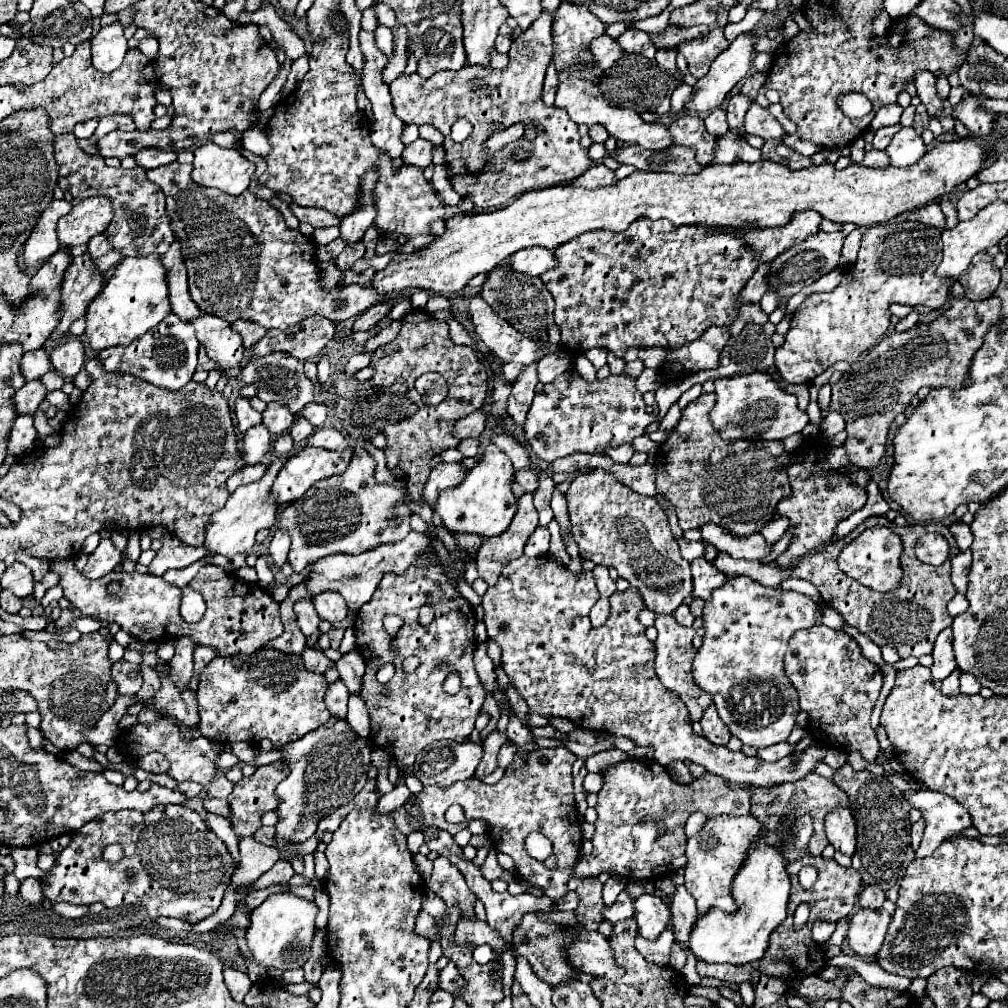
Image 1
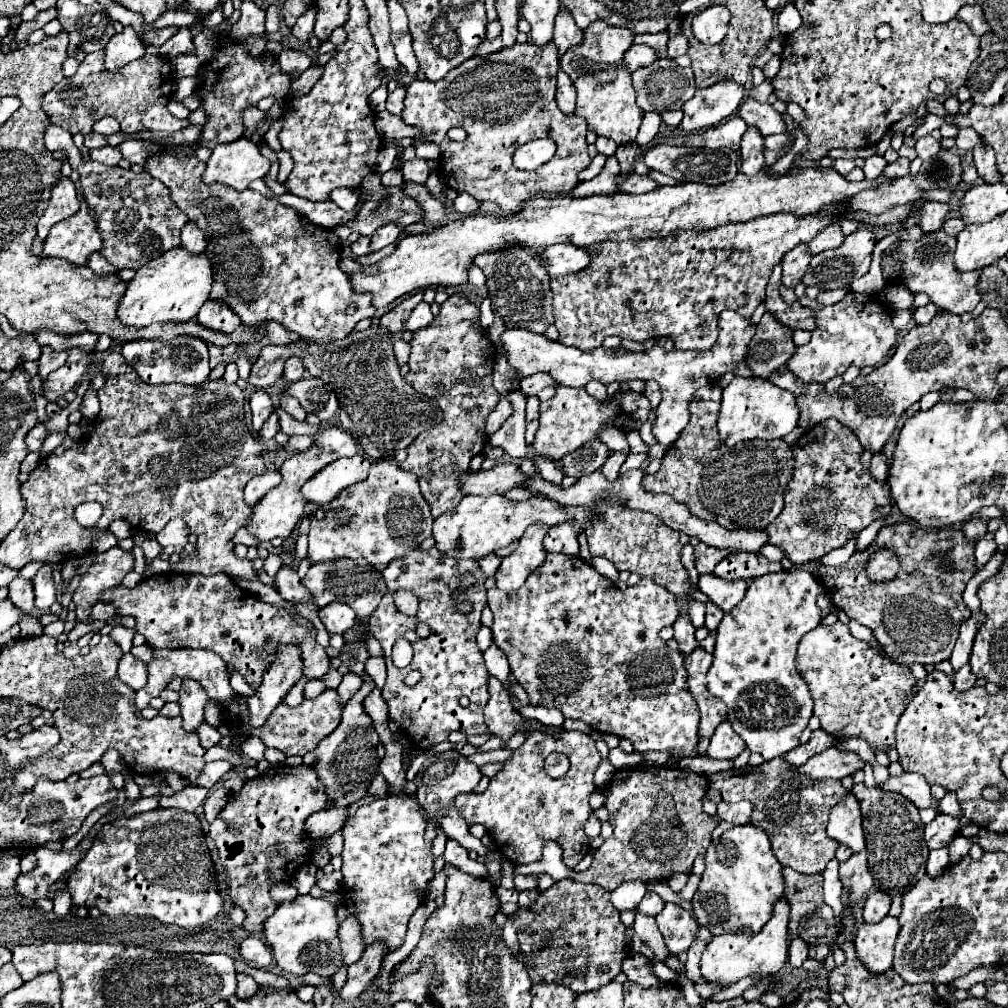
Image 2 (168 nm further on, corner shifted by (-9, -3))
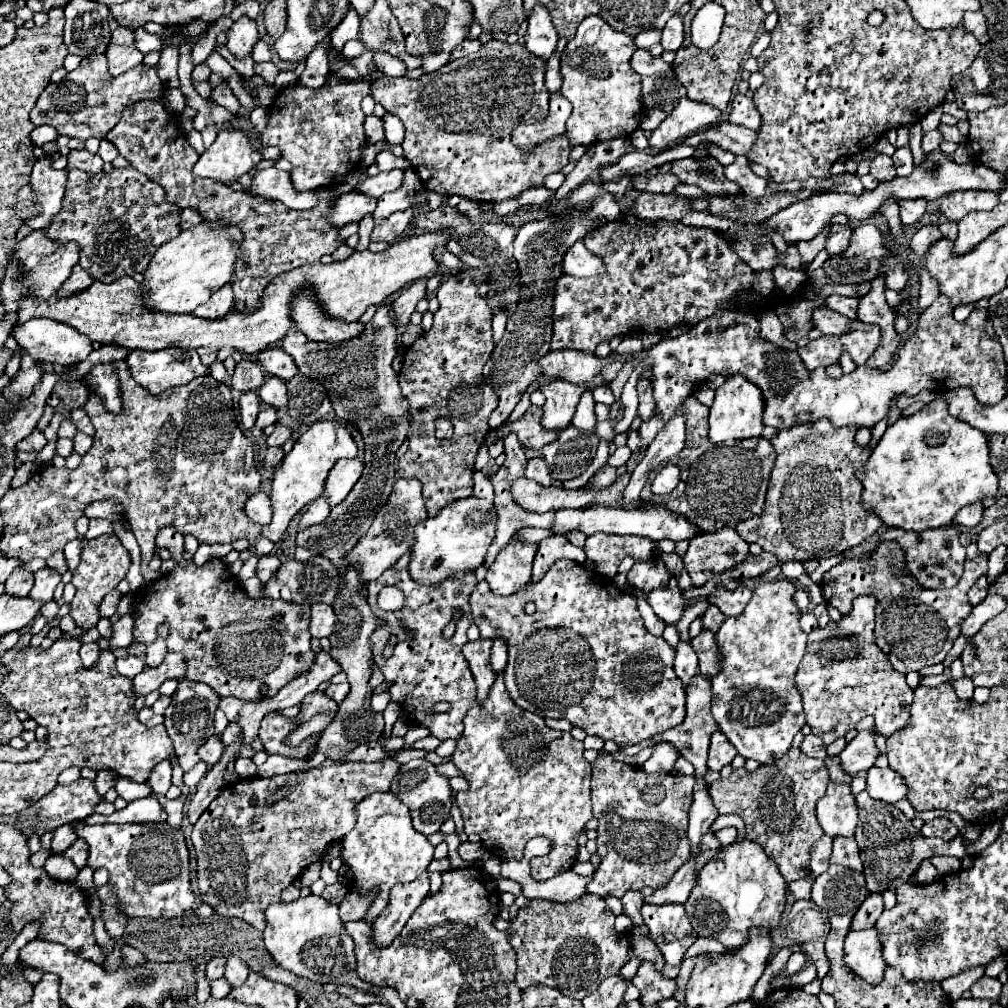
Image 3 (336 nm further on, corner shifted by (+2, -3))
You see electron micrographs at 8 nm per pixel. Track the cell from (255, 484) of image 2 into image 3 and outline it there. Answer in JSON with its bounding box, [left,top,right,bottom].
[245,492,273,526]

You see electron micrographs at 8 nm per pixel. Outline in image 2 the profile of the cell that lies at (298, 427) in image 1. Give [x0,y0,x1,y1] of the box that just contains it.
[286,436,314,452]

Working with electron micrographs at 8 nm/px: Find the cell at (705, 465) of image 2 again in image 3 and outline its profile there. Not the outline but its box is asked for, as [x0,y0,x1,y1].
[641,396,775,532]

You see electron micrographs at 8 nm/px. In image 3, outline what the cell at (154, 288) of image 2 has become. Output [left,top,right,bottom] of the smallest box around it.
[145,222,243,314]

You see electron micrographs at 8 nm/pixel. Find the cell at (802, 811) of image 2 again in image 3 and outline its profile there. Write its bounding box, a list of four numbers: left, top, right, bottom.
[709,746,829,882]

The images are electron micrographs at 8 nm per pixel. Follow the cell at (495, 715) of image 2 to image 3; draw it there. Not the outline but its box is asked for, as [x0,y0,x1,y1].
[463,638,495,700]

